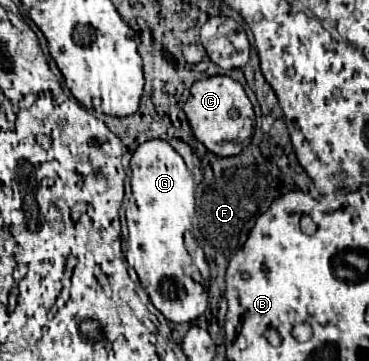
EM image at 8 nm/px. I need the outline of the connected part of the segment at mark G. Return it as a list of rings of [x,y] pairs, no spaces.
[[[152,139],[152,141],[142,143],[142,145],[134,151],[134,155],[132,155],[132,159],[130,159],[130,167],[132,167],[132,175],[130,175],[132,197],[130,197],[130,203],[128,203],[128,209],[126,209],[126,221],[128,221],[128,231],[130,231],[130,235],[128,235],[128,251],[125,253],[128,268],[133,268],[135,272],[138,273],[139,282],[135,283],[139,283],[146,289],[152,305],[154,305],[168,321],[172,321],[172,323],[194,321],[194,319],[198,319],[198,317],[206,311],[206,307],[208,307],[208,281],[210,281],[210,271],[208,271],[208,261],[206,261],[206,257],[204,257],[204,251],[202,251],[198,245],[192,245],[192,241],[190,241],[190,243],[186,241],[186,235],[188,235],[190,229],[192,229],[192,220],[195,216],[194,181],[192,181],[192,175],[190,175],[190,171],[186,169],[184,159],[182,159],[166,141],[160,141],[160,139]]]

